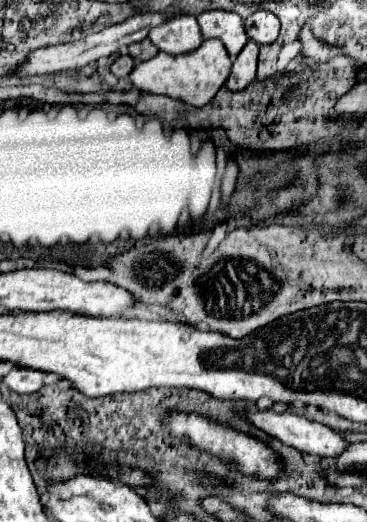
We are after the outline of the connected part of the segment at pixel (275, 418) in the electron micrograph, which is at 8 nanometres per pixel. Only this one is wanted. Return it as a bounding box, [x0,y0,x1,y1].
[246,410,350,458]

